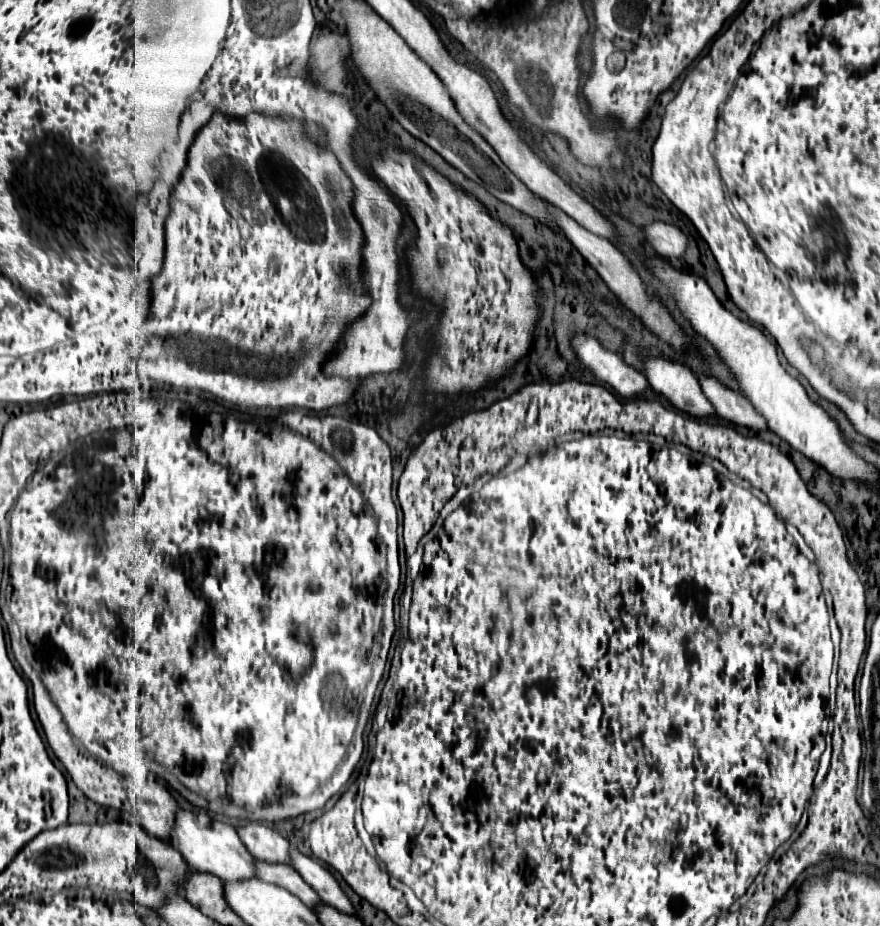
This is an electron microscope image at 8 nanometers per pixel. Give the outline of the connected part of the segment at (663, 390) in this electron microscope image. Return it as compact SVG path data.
M650 358L646 360L644 374L648 376L650 386L674 408L694 418L716 416L716 410L710 400L706 400L698 378L686 366L664 358Z

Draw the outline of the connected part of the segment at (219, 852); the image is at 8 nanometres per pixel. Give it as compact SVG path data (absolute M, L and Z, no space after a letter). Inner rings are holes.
M180 810L172 828L172 842L188 860L188 866L196 872L208 872L224 882L238 882L256 876L256 858L246 850L236 834L236 828L218 820L212 820L204 812Z

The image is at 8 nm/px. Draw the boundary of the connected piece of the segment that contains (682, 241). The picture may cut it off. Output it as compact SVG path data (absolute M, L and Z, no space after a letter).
M652 222L650 226L646 226L646 238L648 242L654 246L654 250L662 256L682 256L686 246L688 246L688 238L686 234L668 222Z

